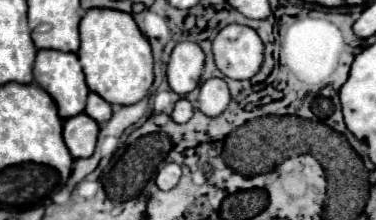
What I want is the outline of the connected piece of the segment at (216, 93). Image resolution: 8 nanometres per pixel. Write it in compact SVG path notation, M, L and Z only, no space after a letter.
M209 79L201 85L201 95L197 99L197 109L209 117L221 115L229 105L229 89L223 79Z

